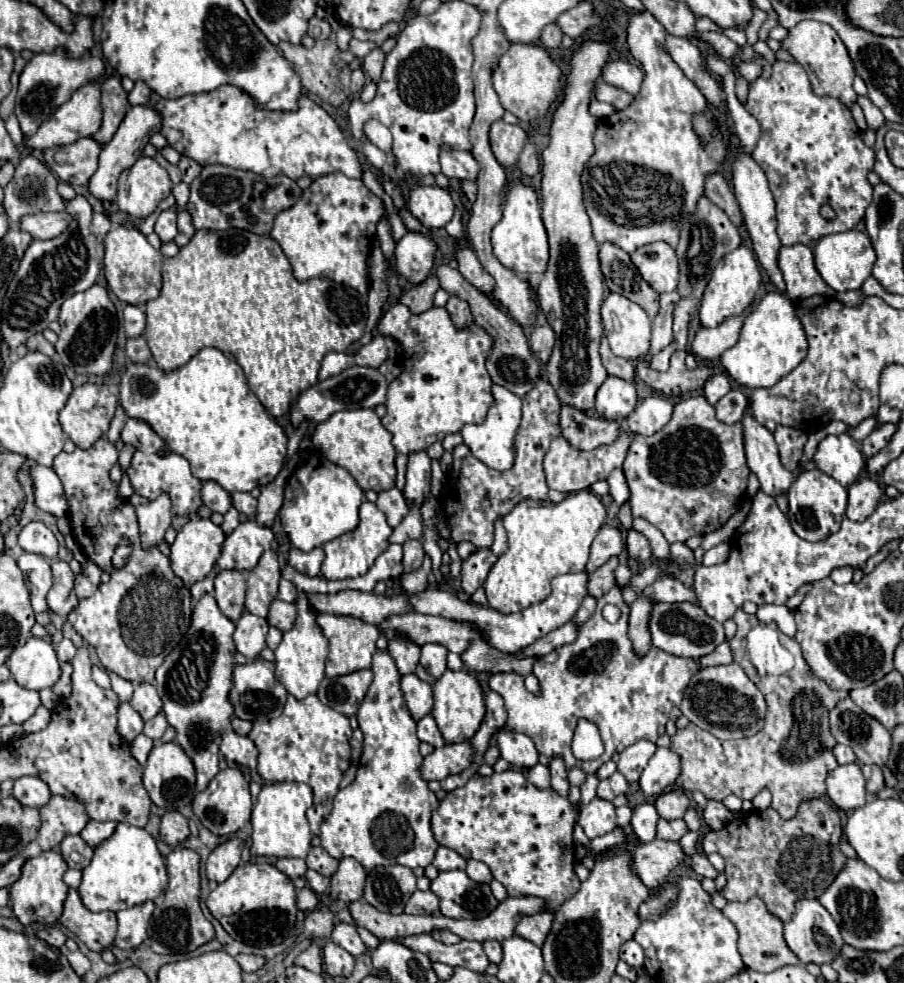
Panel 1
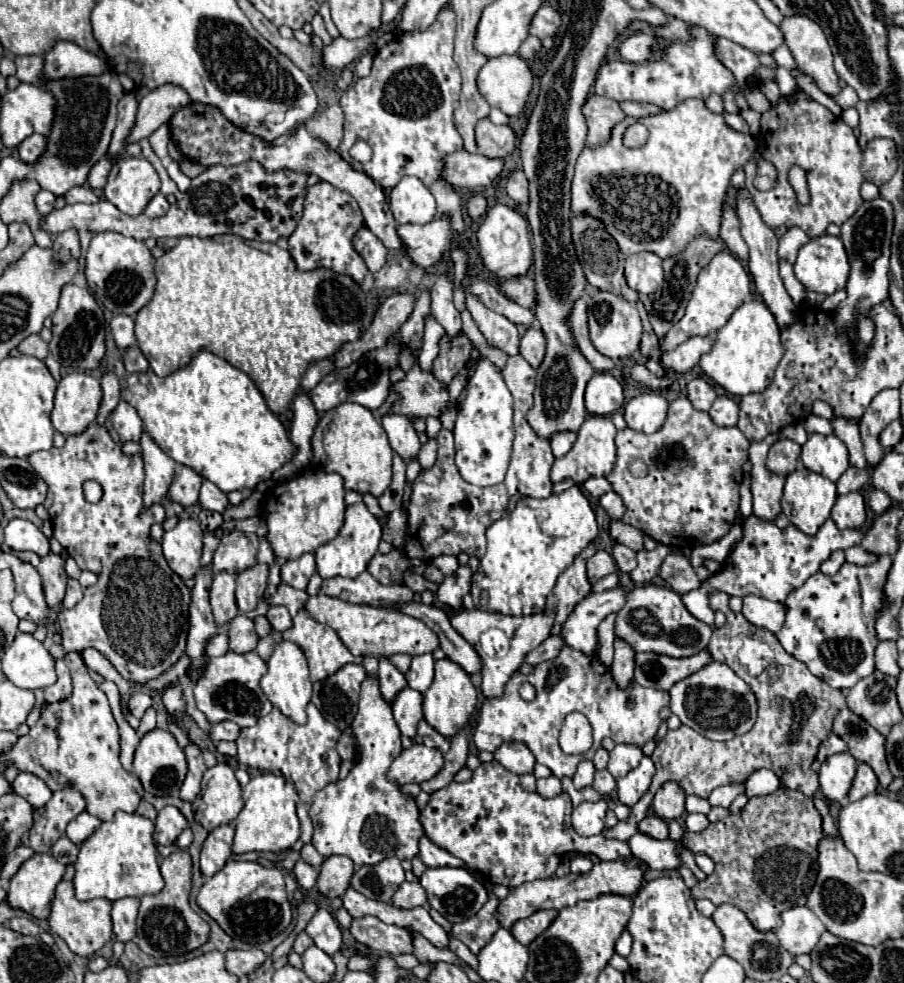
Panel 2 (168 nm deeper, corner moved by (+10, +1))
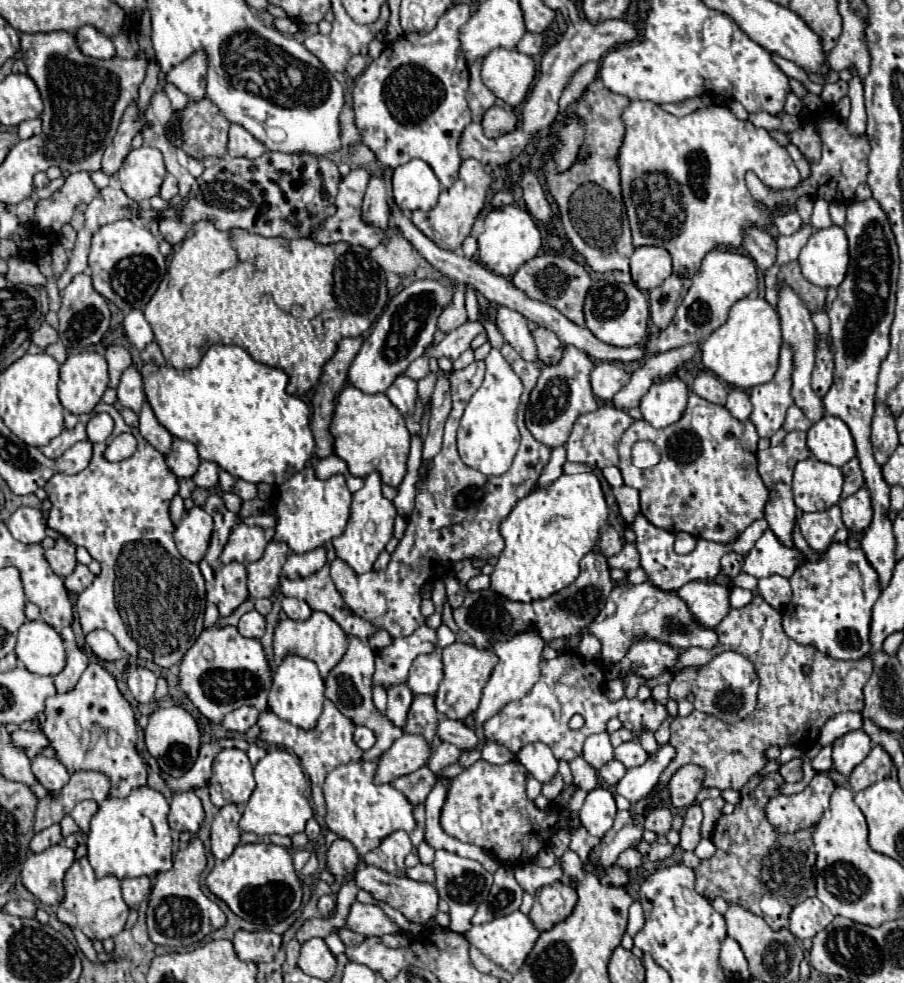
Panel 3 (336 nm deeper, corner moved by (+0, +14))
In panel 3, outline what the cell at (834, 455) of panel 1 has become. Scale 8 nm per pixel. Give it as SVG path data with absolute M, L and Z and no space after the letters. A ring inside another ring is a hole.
M825 415L807 431L809 451L823 463L843 467L855 457L855 441L849 427L833 415Z

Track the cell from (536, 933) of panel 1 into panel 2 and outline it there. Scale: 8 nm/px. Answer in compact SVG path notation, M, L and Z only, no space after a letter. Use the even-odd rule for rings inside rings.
M539 910L535 914L531 914L529 918L523 918L519 922L513 924L511 934L523 944L529 946L543 930L547 930L547 926L555 920L557 912L555 910Z

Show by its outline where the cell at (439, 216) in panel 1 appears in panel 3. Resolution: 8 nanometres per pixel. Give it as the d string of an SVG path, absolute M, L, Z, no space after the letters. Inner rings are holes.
M413 159L393 171L393 199L403 211L429 211L437 203L439 193L437 175L421 159Z

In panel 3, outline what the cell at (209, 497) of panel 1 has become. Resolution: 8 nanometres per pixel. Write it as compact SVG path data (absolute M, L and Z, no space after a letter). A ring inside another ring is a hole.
M173 439L173 453L167 457L167 465L179 479L191 479L197 473L201 459L193 443Z

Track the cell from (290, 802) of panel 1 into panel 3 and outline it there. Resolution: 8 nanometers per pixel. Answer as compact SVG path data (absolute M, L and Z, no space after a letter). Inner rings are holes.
M271 749L257 765L255 765L255 781L257 787L249 801L245 803L243 817L239 821L241 831L263 835L295 835L305 831L305 823L313 817L313 809L305 797L307 779L301 771L299 759L285 749Z

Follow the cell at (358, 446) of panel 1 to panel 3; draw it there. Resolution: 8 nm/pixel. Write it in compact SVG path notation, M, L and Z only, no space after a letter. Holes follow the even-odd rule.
M345 385L337 397L335 413L329 427L333 435L333 453L341 457L353 477L365 479L377 471L381 481L391 487L399 487L405 477L405 463L409 457L409 431L405 419L383 393L367 395L353 385Z

